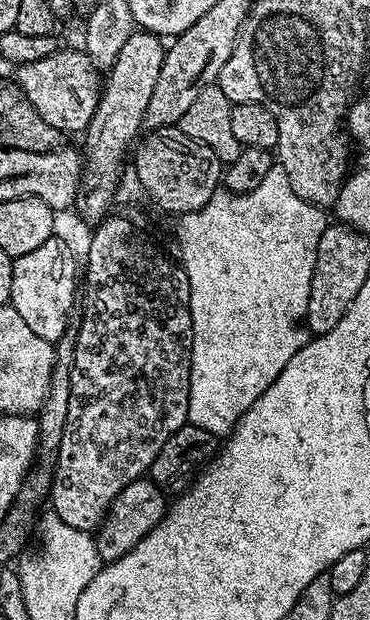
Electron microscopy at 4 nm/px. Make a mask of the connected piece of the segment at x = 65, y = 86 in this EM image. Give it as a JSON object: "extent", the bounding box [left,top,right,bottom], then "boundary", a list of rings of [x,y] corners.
{"extent":[18,49,102,132],"boundary":[[[57,49],[56,53],[42,60],[34,60],[30,64],[19,67],[18,85],[33,108],[54,129],[61,132],[88,129],[90,120],[98,108],[102,91],[102,78],[96,75],[97,67],[83,49]]]}

